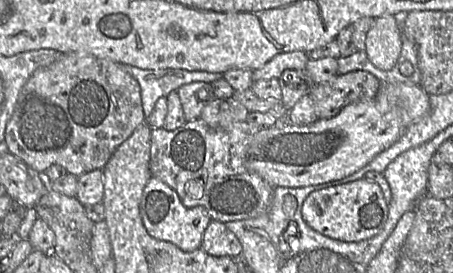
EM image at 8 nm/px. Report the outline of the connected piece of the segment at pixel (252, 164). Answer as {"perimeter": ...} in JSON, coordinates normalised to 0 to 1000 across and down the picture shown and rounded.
{"perimeter":[[[843,311],[821,366],[795,370],[759,392],[744,421],[702,436],[680,458],[649,458],[629,440],[600,465],[576,469],[547,535],[541,608],[550,630],[578,652],[600,689],[662,689],[746,663],[788,630],[837,560],[865,535],[894,480],[890,407],[843,359]]]}

